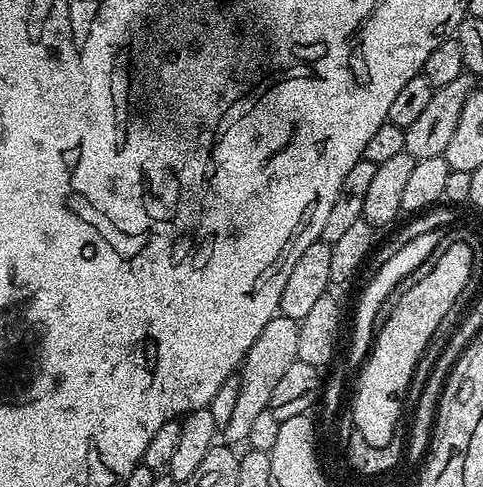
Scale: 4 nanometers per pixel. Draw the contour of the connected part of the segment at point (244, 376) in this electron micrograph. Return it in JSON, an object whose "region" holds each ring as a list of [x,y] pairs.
{"region":[[[277,315],[262,326],[262,334],[250,346],[250,350],[244,356],[244,362],[238,369],[240,385],[238,386],[238,399],[234,406],[234,411],[230,413],[230,422],[222,429],[229,445],[243,445],[250,434],[251,424],[262,414],[262,410],[268,408],[270,397],[274,394],[274,389],[278,387],[278,381],[282,374],[286,374],[286,369],[292,365],[298,354],[298,330],[300,325],[294,318],[286,318]]]}

